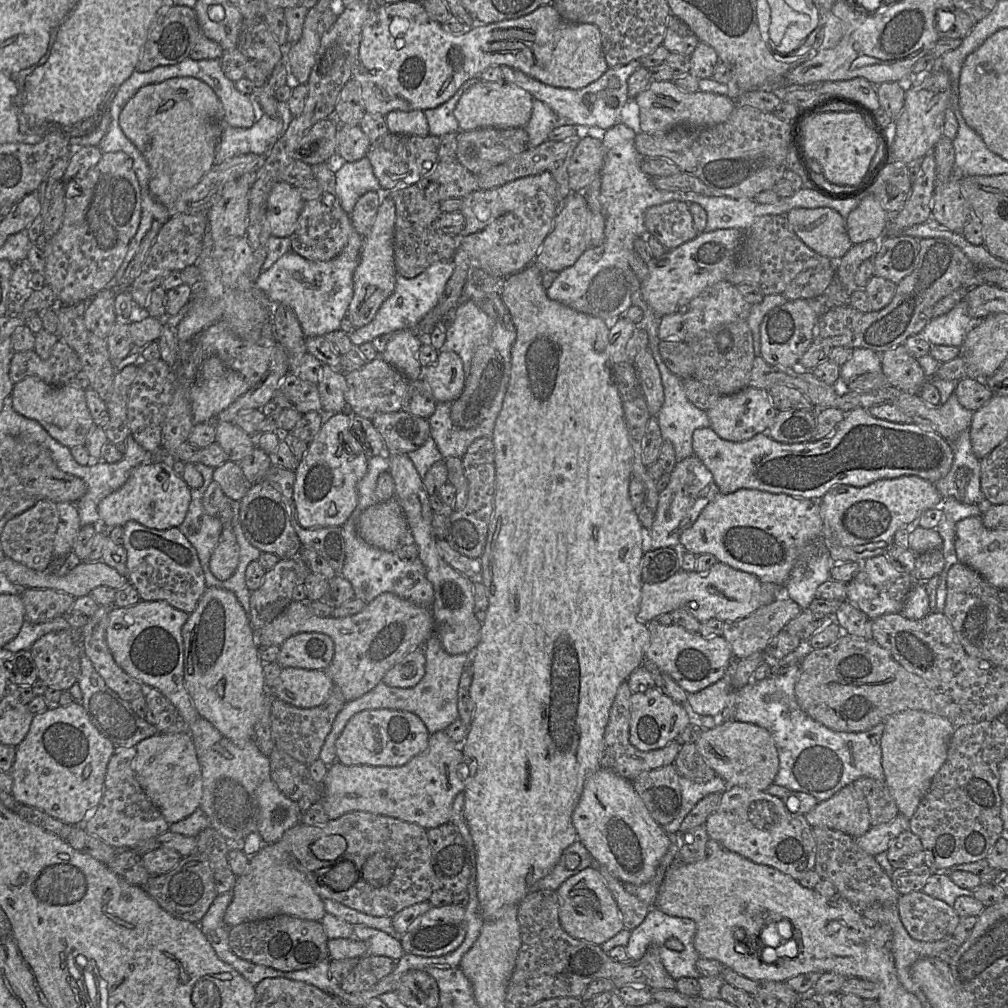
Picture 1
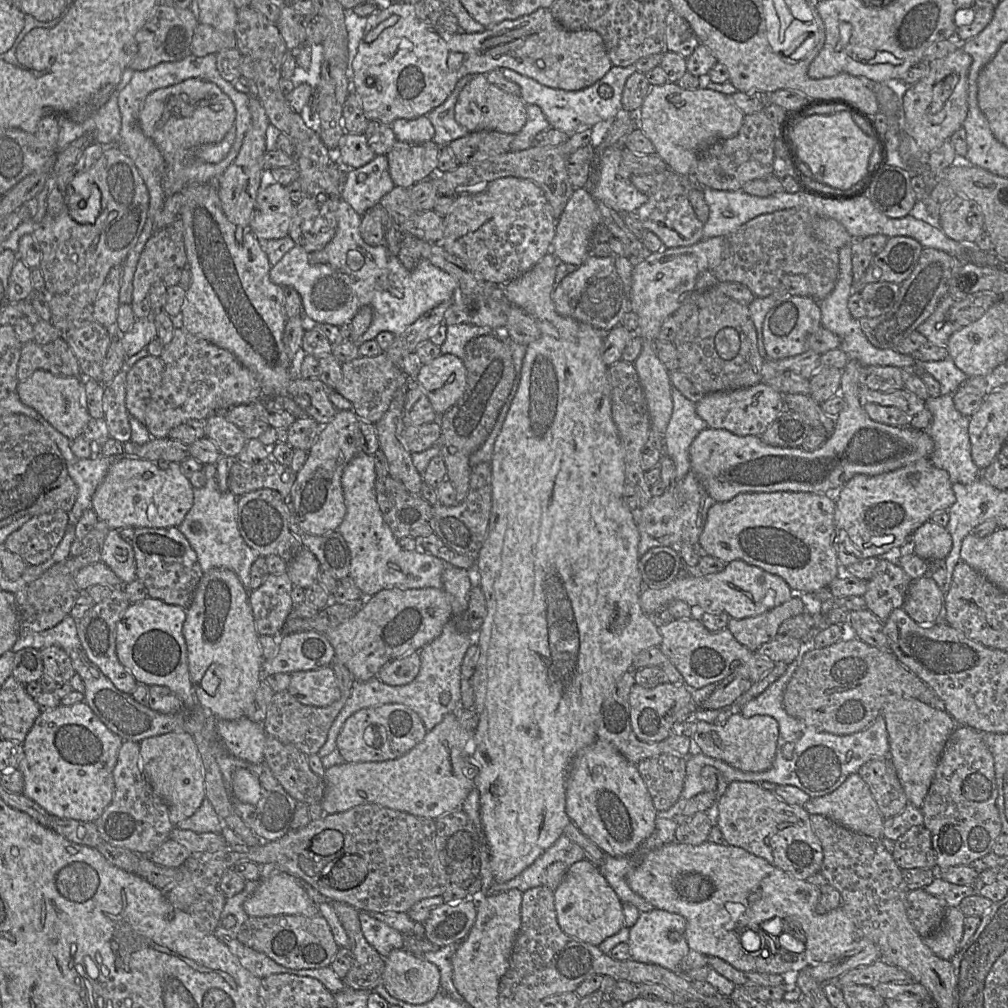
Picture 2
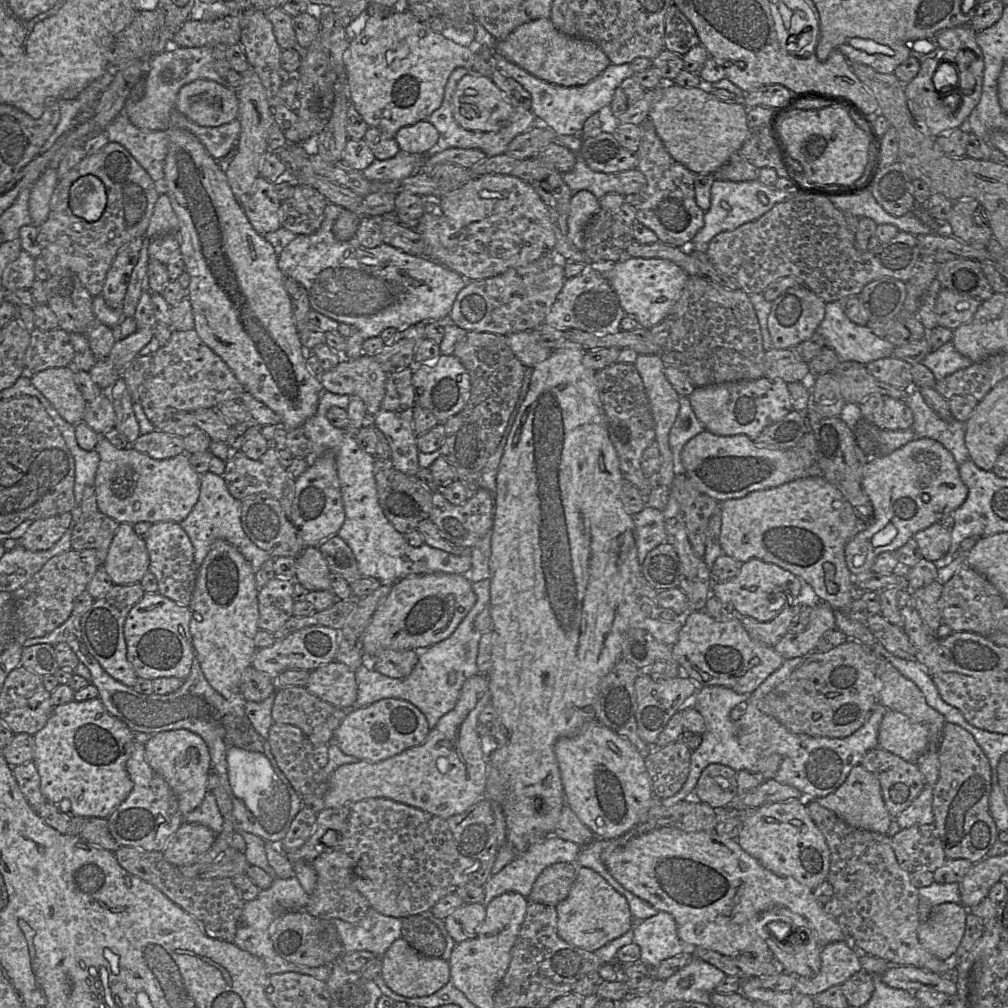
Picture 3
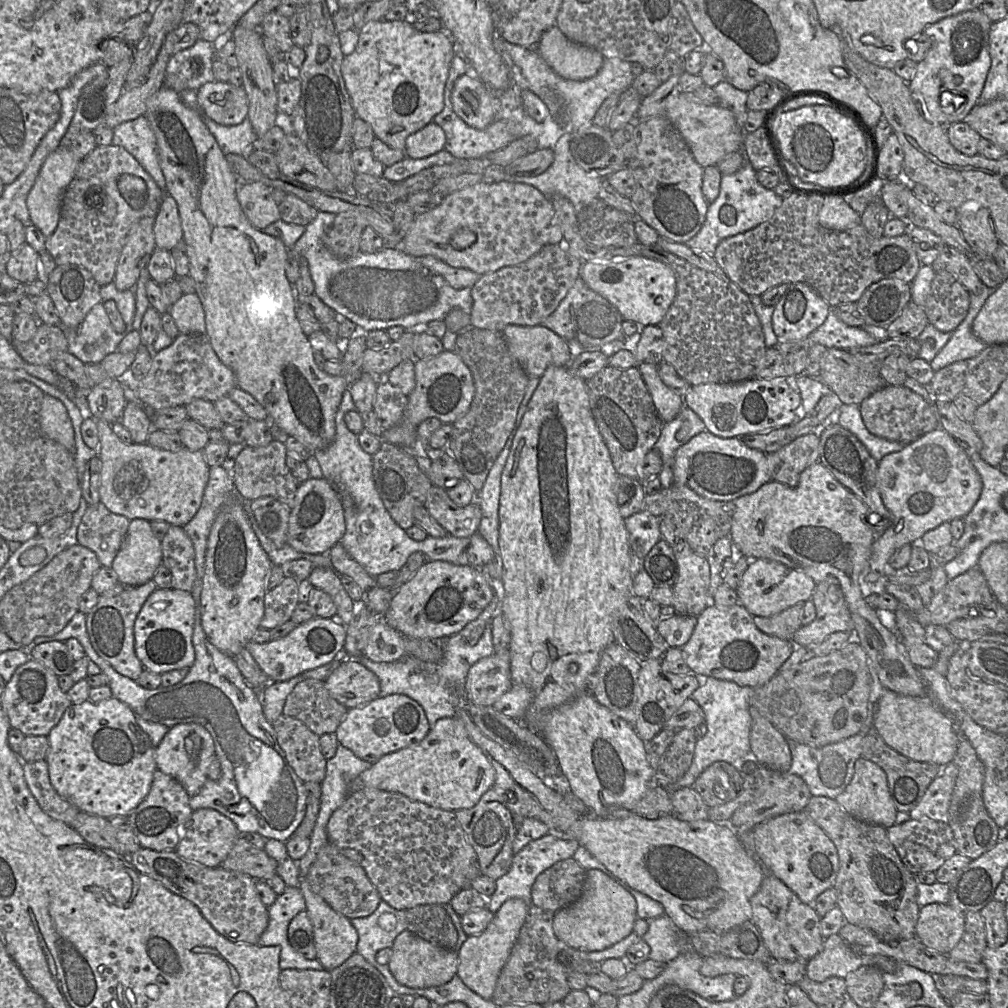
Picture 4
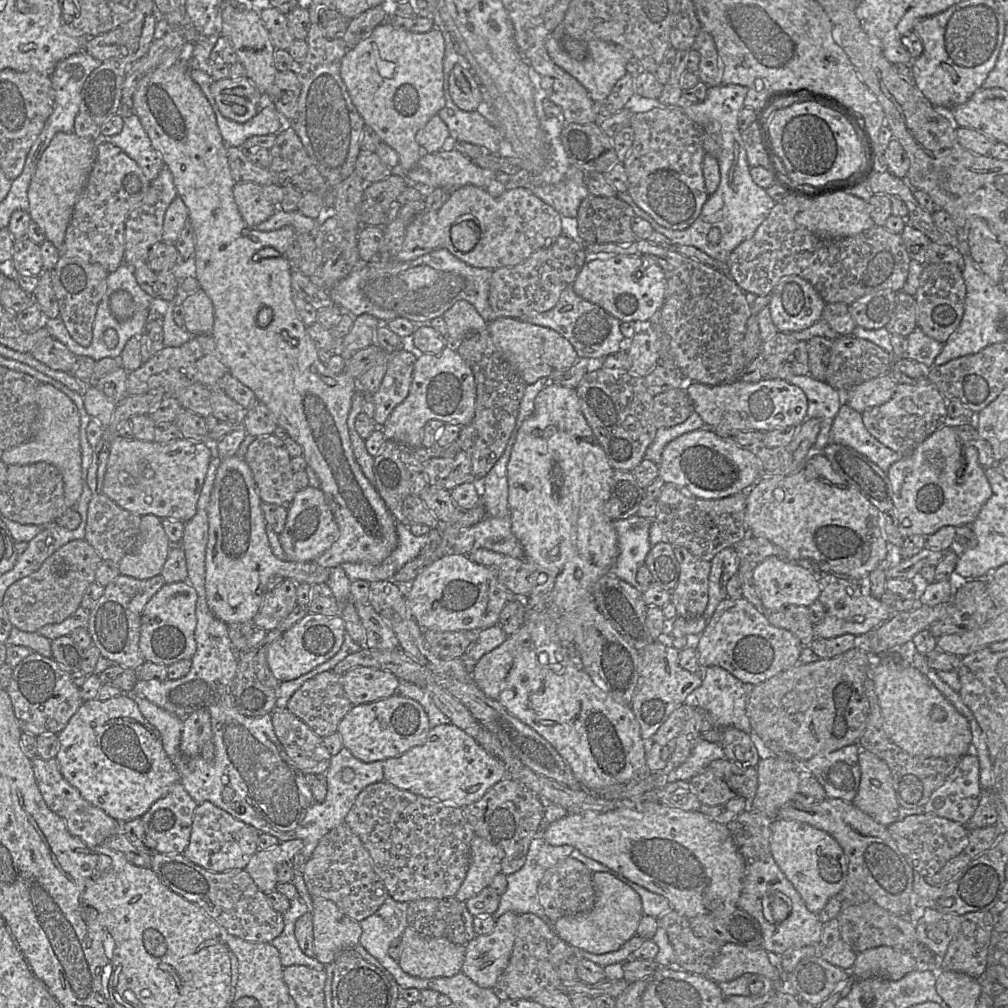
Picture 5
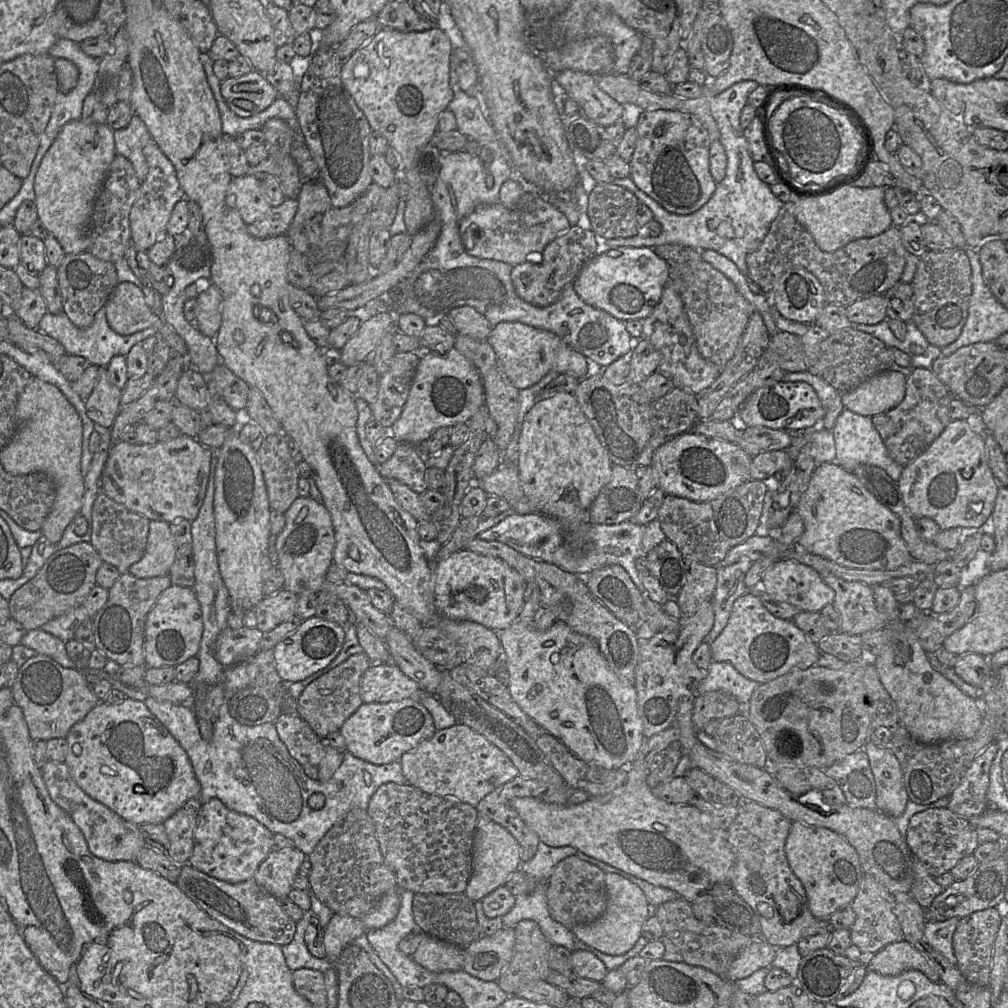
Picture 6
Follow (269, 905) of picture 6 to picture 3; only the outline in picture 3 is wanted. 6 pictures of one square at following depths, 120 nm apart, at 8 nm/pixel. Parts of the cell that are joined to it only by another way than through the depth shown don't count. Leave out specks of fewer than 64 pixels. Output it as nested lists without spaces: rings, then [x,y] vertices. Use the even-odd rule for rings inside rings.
[[[120,846],[114,852],[114,855],[120,866],[127,872],[152,884],[164,893],[172,902],[193,916],[200,923],[207,935],[227,942],[234,941],[234,937],[240,924],[243,907],[247,901],[238,895],[231,878],[203,879],[186,877],[180,872],[178,867],[174,866],[164,858],[162,852],[157,851],[145,851],[136,847]]]

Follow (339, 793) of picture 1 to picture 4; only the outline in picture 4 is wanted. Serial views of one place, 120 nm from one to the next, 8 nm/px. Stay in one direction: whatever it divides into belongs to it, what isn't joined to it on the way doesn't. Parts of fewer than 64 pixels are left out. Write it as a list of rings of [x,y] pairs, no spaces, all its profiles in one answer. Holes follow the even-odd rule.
[[[508,648],[484,657],[470,667],[464,697],[476,705],[492,706],[512,685]],[[457,716],[439,719],[426,737],[413,745],[382,756],[350,782],[349,794],[372,787],[400,793],[431,807],[448,811],[472,808],[495,781],[495,770],[482,750],[469,738],[464,723]]]

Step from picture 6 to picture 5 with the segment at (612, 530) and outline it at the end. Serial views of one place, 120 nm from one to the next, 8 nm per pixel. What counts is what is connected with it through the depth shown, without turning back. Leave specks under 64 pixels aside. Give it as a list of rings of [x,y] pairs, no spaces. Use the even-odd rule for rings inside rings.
[[[509,514],[499,518],[486,516],[475,525],[460,531],[453,544],[453,553],[468,555],[478,548],[524,558],[523,547],[511,531]],[[633,515],[626,519],[613,520],[617,533],[618,555],[609,573],[640,589],[636,581],[638,568],[645,563],[652,545],[649,529],[652,520]]]

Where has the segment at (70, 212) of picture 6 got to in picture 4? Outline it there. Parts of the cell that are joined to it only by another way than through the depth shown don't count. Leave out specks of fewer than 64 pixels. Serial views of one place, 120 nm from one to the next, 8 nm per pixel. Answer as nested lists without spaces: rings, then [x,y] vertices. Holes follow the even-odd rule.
[[[58,147],[45,159],[35,183],[27,196],[26,204],[31,222],[45,237],[52,235],[57,228],[63,194],[72,181],[80,161],[70,148]]]

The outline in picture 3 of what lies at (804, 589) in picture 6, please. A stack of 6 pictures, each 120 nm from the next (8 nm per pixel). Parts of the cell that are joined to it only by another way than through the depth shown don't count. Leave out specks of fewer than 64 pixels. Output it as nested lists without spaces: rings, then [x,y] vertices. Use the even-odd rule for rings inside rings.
[[[752,558],[742,563],[738,574],[734,577],[725,582],[714,582],[711,594],[723,602],[731,603],[737,615],[751,616],[758,621],[770,621],[782,612],[785,607],[798,602],[798,596],[804,584],[799,577],[778,565]],[[774,591],[783,592],[784,594],[785,604],[783,609],[779,611],[769,608],[769,595]]]

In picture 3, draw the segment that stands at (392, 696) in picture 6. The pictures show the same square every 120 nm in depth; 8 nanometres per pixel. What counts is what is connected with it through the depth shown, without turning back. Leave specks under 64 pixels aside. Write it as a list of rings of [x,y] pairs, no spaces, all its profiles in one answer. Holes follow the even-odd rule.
[[[334,660],[310,672],[306,689],[333,706],[349,709],[357,698],[355,671]]]

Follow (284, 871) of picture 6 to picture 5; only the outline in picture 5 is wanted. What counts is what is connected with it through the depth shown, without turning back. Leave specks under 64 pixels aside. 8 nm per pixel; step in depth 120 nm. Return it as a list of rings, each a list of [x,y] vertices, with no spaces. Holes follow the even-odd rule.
[[[293,839],[280,842],[269,849],[258,850],[250,858],[245,870],[262,892],[268,894],[276,891],[279,883],[277,866],[284,862],[291,862],[293,857],[301,852],[303,846],[302,840]]]

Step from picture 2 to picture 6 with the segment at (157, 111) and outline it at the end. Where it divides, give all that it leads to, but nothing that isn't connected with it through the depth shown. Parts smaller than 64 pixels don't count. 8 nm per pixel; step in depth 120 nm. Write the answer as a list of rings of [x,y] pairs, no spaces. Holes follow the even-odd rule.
[[[254,69],[240,77],[222,81],[220,90],[230,110],[239,117],[258,114],[279,97],[265,75]]]

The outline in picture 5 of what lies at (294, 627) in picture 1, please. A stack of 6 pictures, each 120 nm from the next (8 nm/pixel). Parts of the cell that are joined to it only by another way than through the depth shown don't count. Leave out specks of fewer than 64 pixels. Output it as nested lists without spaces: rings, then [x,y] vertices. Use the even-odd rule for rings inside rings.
[[[450,553],[425,567],[411,582],[406,592],[408,607],[424,630],[459,631],[481,630],[498,624],[499,615],[511,599],[511,591],[498,581],[487,567],[472,561],[468,555]]]

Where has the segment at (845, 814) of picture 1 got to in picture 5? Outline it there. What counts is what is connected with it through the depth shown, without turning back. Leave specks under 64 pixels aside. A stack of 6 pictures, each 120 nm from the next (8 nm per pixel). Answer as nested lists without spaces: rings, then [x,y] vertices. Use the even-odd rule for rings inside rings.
[[[861,750],[860,785],[853,804],[876,822],[889,826],[898,821],[897,802],[889,766],[875,754]]]

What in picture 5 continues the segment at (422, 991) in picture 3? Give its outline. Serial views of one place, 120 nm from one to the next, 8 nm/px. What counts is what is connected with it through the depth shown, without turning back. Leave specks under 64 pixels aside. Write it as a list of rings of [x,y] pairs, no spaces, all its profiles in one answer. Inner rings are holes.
[[[411,927],[402,933],[402,952],[398,963],[401,969],[414,977],[423,979],[452,977],[461,972],[465,960],[465,945],[458,945],[445,938],[425,937]]]

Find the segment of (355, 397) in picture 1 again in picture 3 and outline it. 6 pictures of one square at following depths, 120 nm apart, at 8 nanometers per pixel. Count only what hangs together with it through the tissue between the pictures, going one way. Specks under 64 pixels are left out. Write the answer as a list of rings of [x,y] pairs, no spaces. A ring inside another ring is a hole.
[[[362,354],[356,359],[344,359],[333,369],[324,371],[320,382],[325,391],[359,397],[369,418],[380,410],[389,376],[374,356]]]

